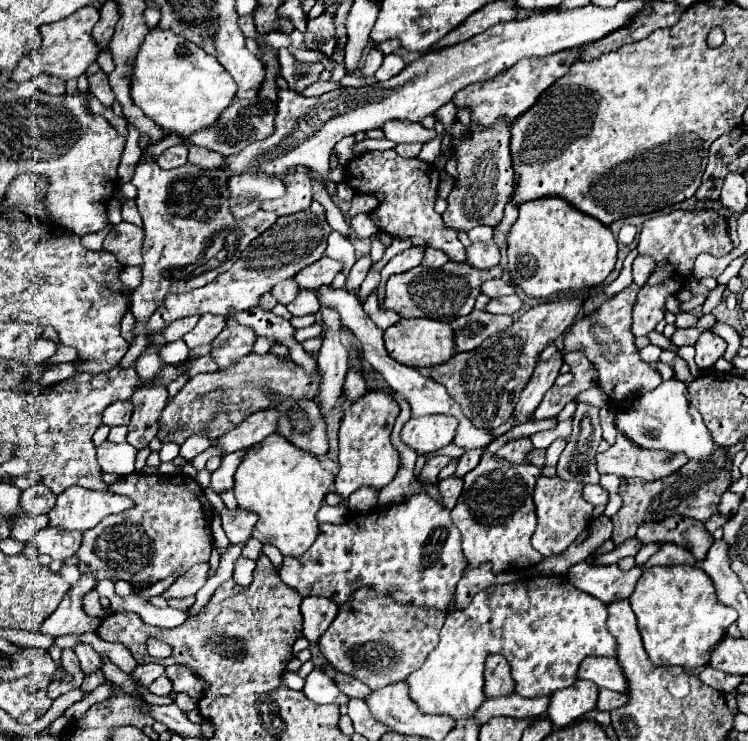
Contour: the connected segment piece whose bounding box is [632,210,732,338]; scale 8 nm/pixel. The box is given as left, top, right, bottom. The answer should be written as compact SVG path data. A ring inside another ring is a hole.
M698 210L698 212L670 212L658 218L644 222L638 242L638 252L648 254L656 260L656 270L652 272L650 280L640 288L638 300L634 306L634 324L632 334L646 336L650 330L656 328L660 320L664 320L664 300L670 294L678 294L682 284L692 274L692 266L698 254L708 252L712 256L726 256L732 252L732 240L728 234L726 220L714 210Z

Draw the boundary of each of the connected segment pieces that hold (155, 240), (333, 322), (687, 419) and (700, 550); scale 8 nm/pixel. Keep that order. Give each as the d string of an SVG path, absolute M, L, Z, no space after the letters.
M142 158L136 166L136 174L132 178L134 186L138 188L136 206L144 220L144 280L132 294L132 314L138 322L148 322L148 318L154 314L154 310L164 302L168 294L174 292L188 292L200 286L210 284L216 280L222 272L230 270L232 264L240 258L242 250L264 230L268 230L276 222L276 212L264 212L256 210L252 216L236 220L230 212L230 190L228 190L228 176L224 170L204 170L196 164L186 164L182 170L162 170L154 158Z
M320 306L320 312L324 320L324 342L318 354L318 368L324 380L320 386L320 400L316 402L320 404L322 414L328 414L340 398L348 370L348 350L340 340L340 314L336 314L336 310L328 306Z
M674 378L668 382L662 382L660 386L646 392L644 396L618 408L616 430L622 432L638 448L684 452L688 458L694 458L694 460L708 460L708 456L712 456L712 452L718 448L712 442L700 412L690 410L686 384Z
M670 516L662 522L648 522L638 528L636 538L642 544L650 542L672 542L686 548L698 562L702 562L714 542L712 534L702 522L686 516Z

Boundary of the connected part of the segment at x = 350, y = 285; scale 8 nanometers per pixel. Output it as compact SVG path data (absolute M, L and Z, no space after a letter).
M362 256L362 258L356 260L356 264L352 266L352 270L346 278L346 286L344 286L350 294L356 294L360 290L360 284L364 282L364 278L368 274L368 268L370 268L370 256Z

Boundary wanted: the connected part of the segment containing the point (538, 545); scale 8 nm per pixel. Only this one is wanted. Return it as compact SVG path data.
M540 476L534 490L534 504L536 504L536 514L538 514L538 526L532 536L532 546L542 556L562 554L580 536L580 532L584 532L594 522L594 516L592 516L594 506L582 498L580 484L576 482Z

